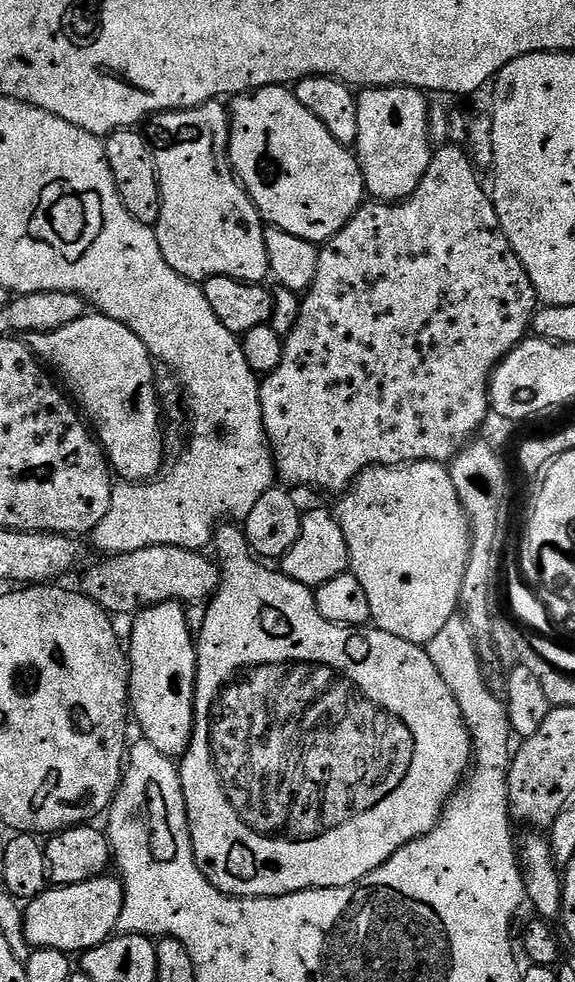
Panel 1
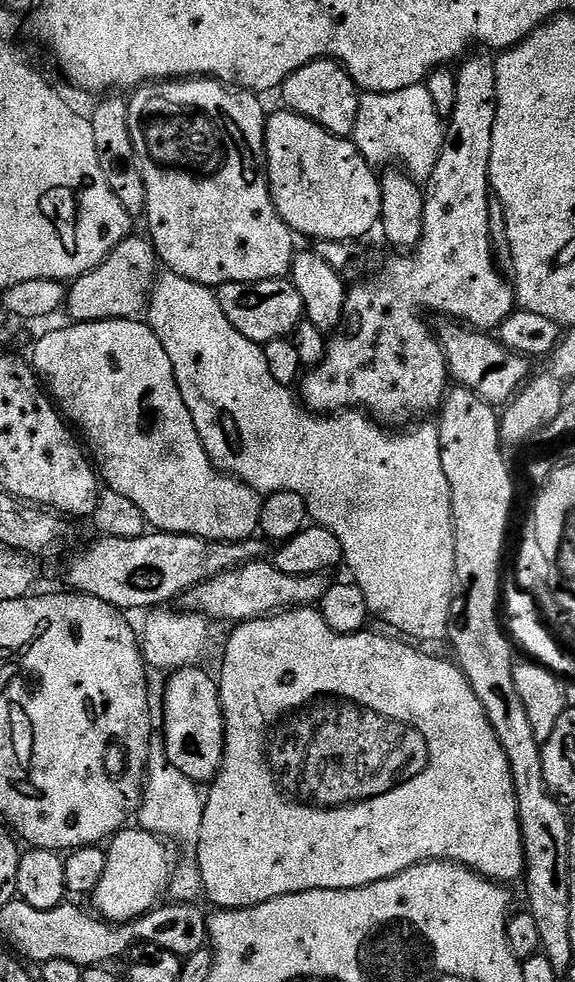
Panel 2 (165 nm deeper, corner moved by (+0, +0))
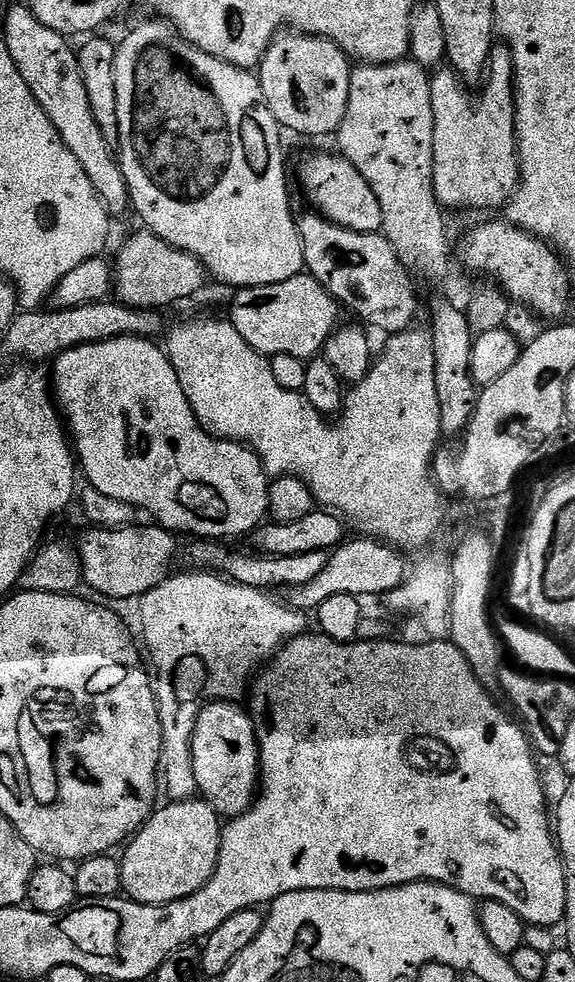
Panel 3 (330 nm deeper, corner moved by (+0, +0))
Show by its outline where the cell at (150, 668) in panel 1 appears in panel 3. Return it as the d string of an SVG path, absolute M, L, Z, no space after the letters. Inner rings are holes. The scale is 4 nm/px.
M230 700L205 704L192 735L192 765L199 795L221 818L235 818L251 808L258 792L260 747L247 707Z

